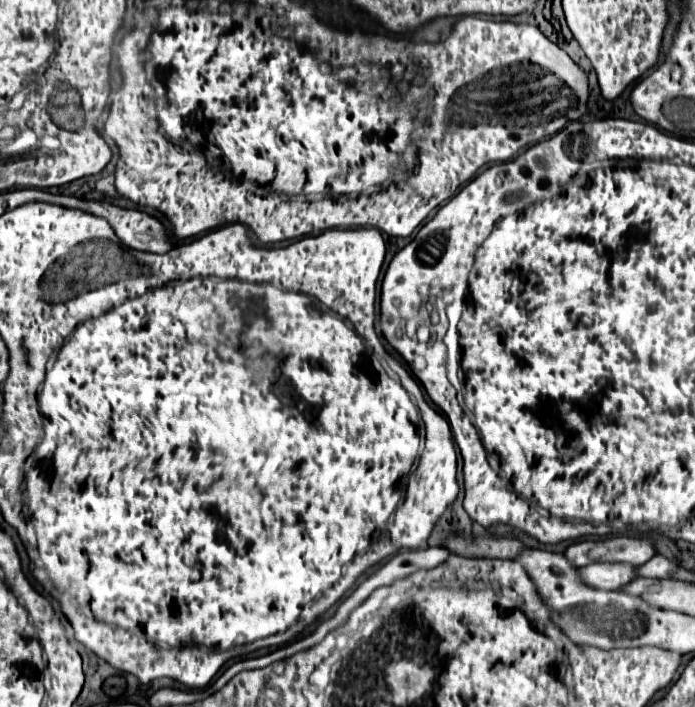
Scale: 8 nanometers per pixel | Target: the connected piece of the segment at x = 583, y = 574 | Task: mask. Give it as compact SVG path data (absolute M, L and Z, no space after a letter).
M593 563L579 569L579 577L585 585L593 589L619 589L621 585L635 579L633 565L609 565L609 563Z

